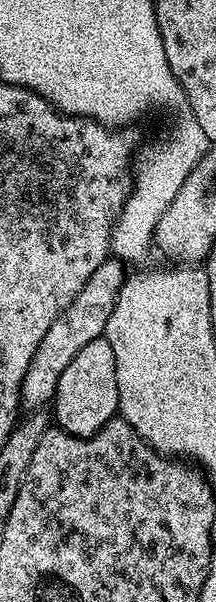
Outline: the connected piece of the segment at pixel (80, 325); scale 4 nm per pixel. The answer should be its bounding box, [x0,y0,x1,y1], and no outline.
[21,258,124,409]

